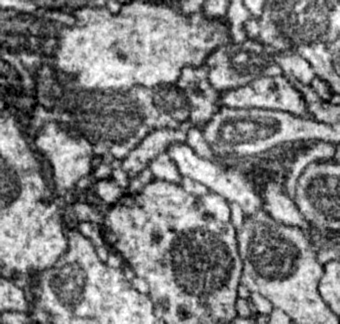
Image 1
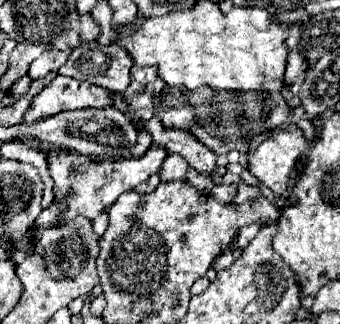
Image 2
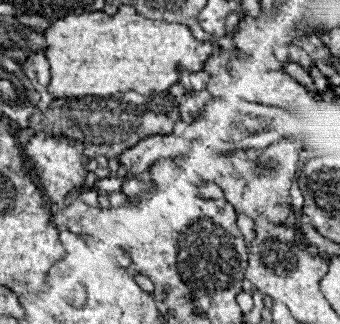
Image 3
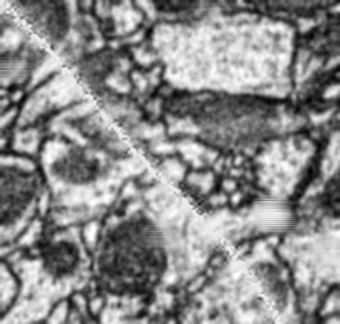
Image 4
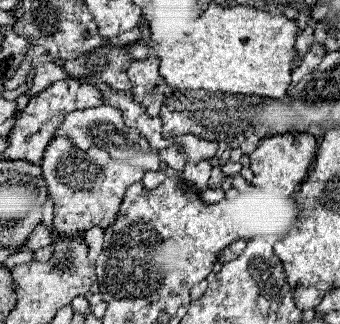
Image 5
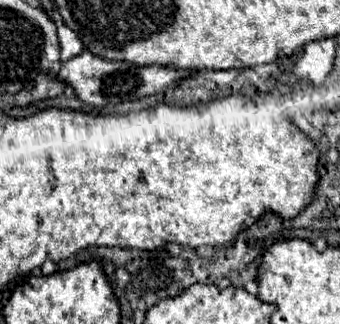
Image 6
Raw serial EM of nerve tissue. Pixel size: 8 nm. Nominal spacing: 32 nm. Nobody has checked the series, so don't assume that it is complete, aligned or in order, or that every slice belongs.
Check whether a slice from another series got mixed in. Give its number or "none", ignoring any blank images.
6

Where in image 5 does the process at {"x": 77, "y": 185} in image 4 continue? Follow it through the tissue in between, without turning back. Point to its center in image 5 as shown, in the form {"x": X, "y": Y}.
{"x": 86, "y": 188}

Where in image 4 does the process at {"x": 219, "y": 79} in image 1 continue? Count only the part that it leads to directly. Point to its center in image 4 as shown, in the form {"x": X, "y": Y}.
{"x": 110, "y": 69}

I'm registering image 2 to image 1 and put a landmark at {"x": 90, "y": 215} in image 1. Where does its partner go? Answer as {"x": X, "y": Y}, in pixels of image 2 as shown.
{"x": 249, "y": 215}

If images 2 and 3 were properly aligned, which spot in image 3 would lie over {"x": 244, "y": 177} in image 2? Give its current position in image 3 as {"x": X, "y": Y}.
{"x": 91, "y": 182}

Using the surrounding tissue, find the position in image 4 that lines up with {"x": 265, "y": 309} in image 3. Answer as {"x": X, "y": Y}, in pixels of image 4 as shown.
{"x": 75, "y": 310}

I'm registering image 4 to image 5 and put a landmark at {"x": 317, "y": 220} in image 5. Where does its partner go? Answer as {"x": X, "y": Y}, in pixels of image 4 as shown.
{"x": 320, "y": 224}

